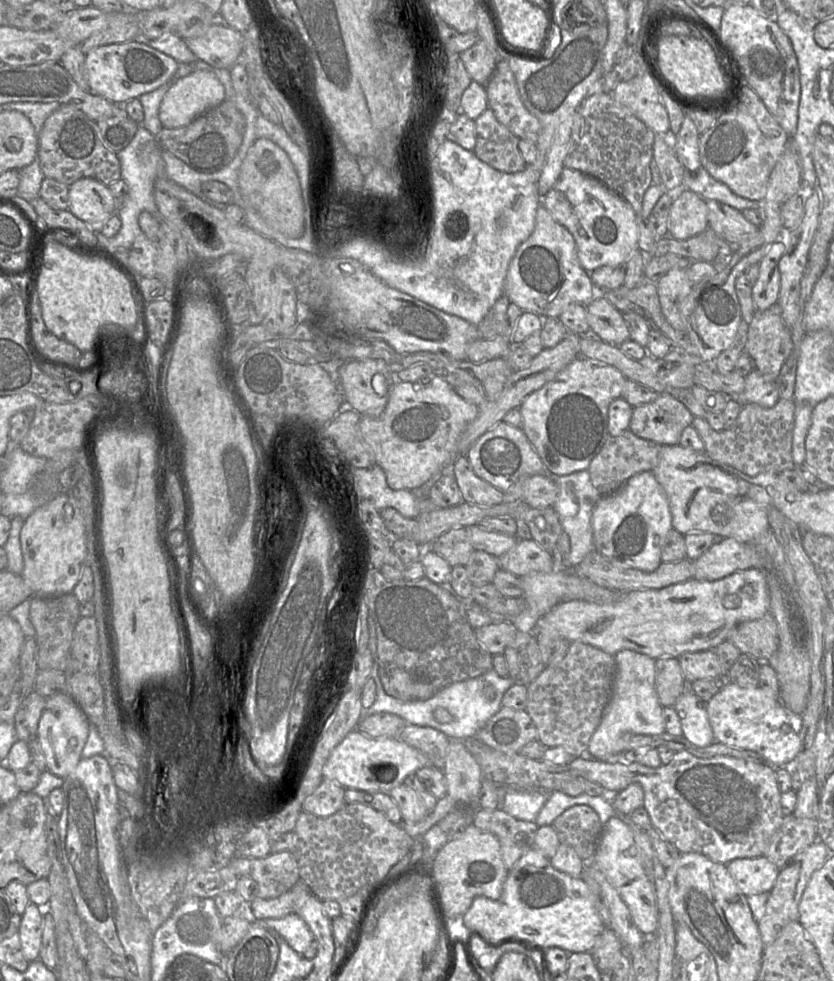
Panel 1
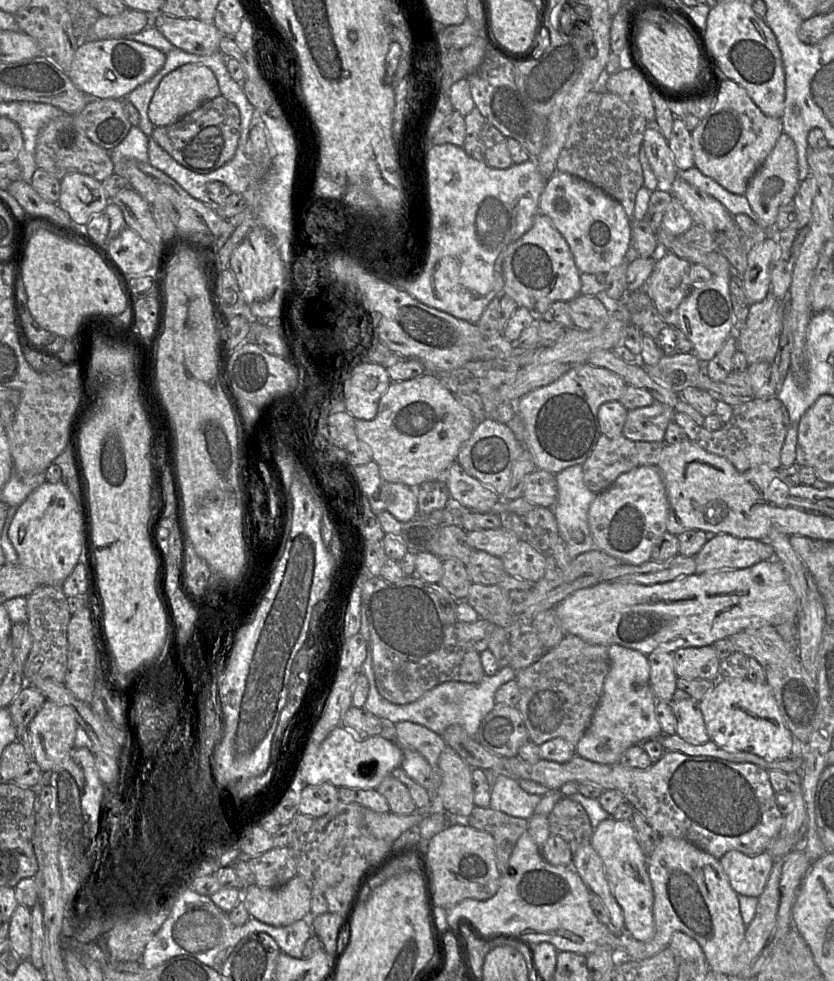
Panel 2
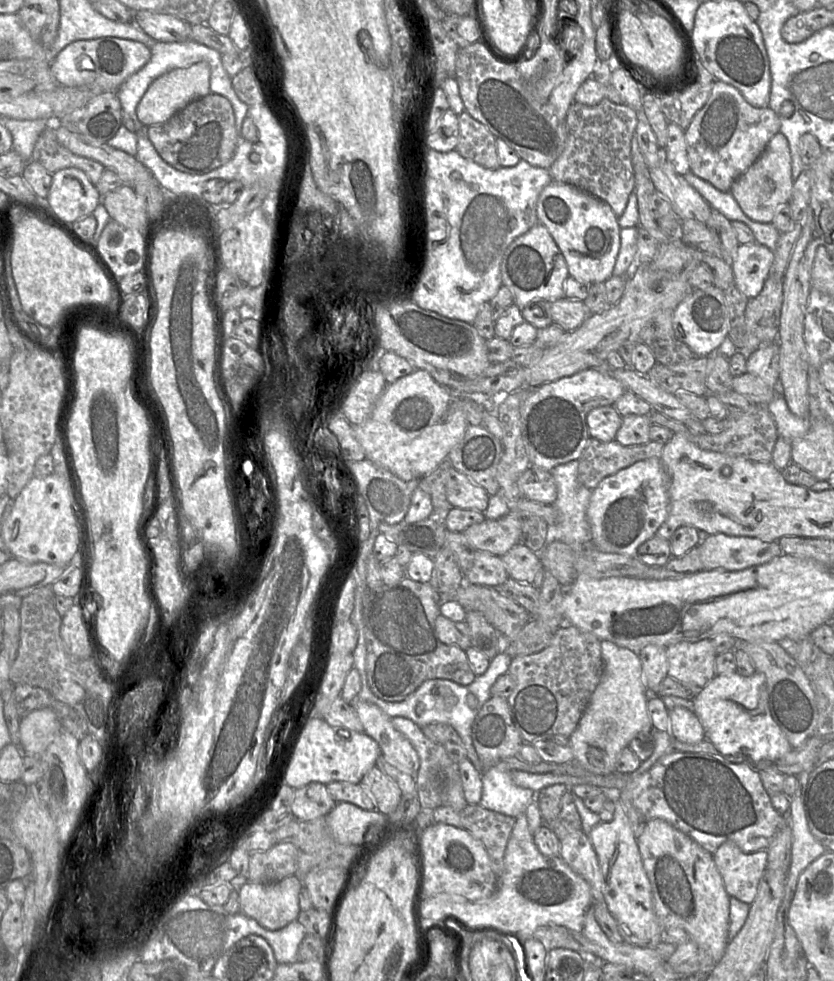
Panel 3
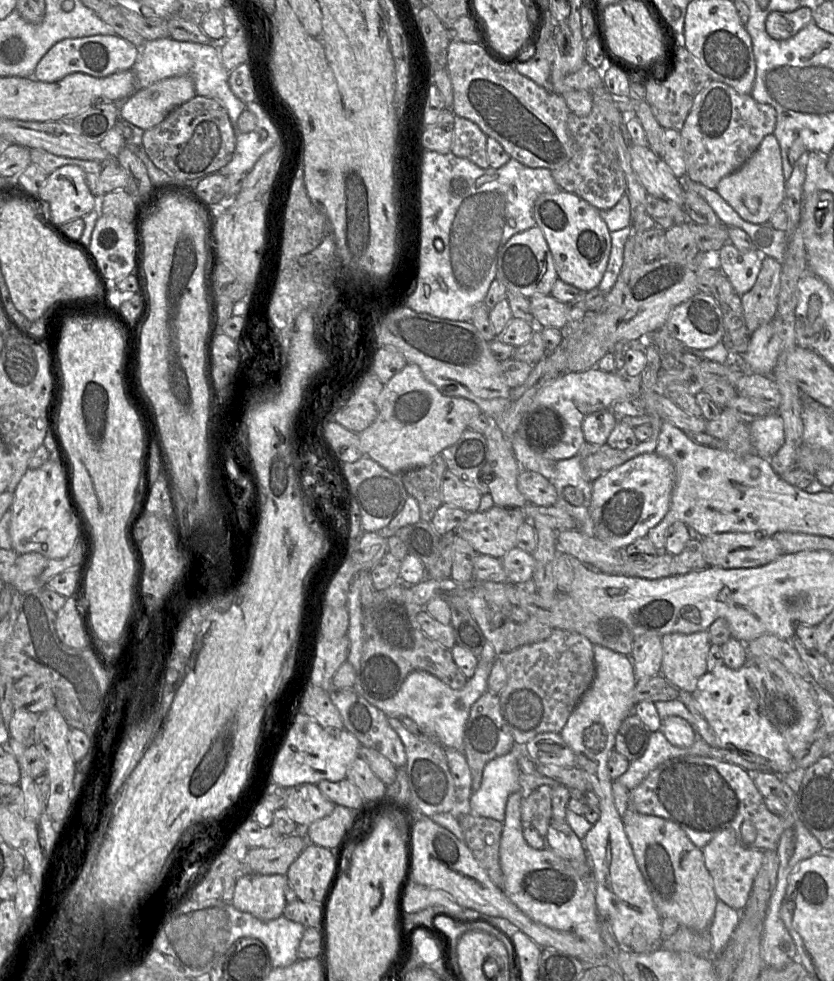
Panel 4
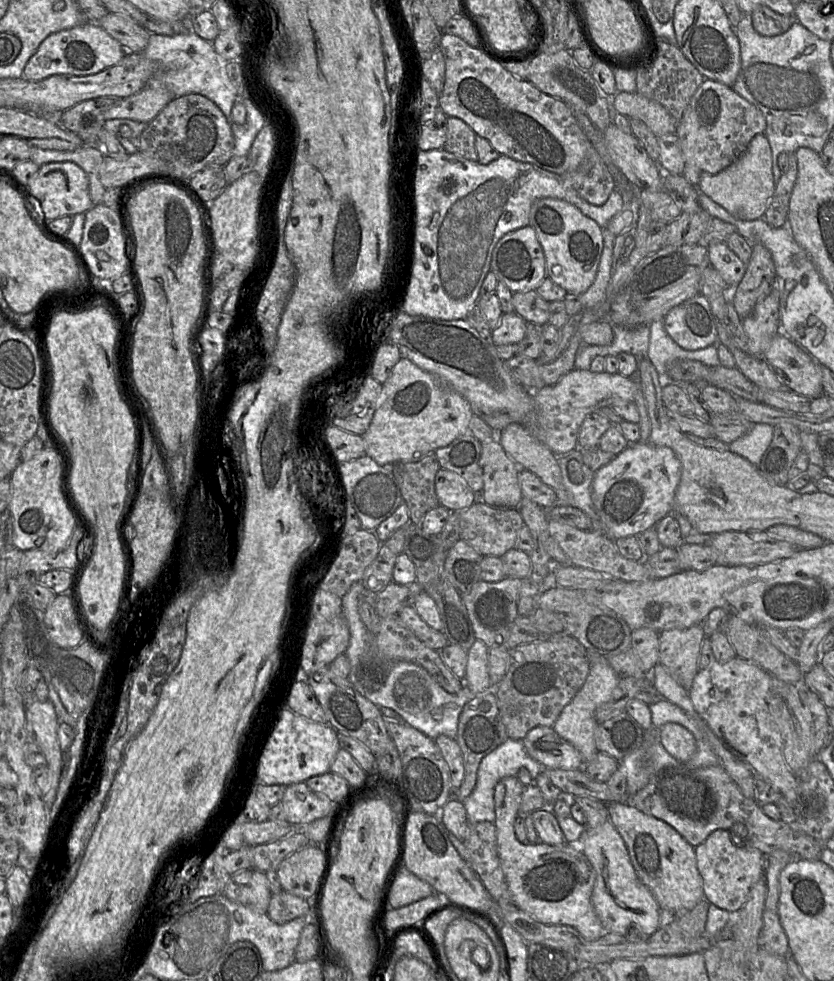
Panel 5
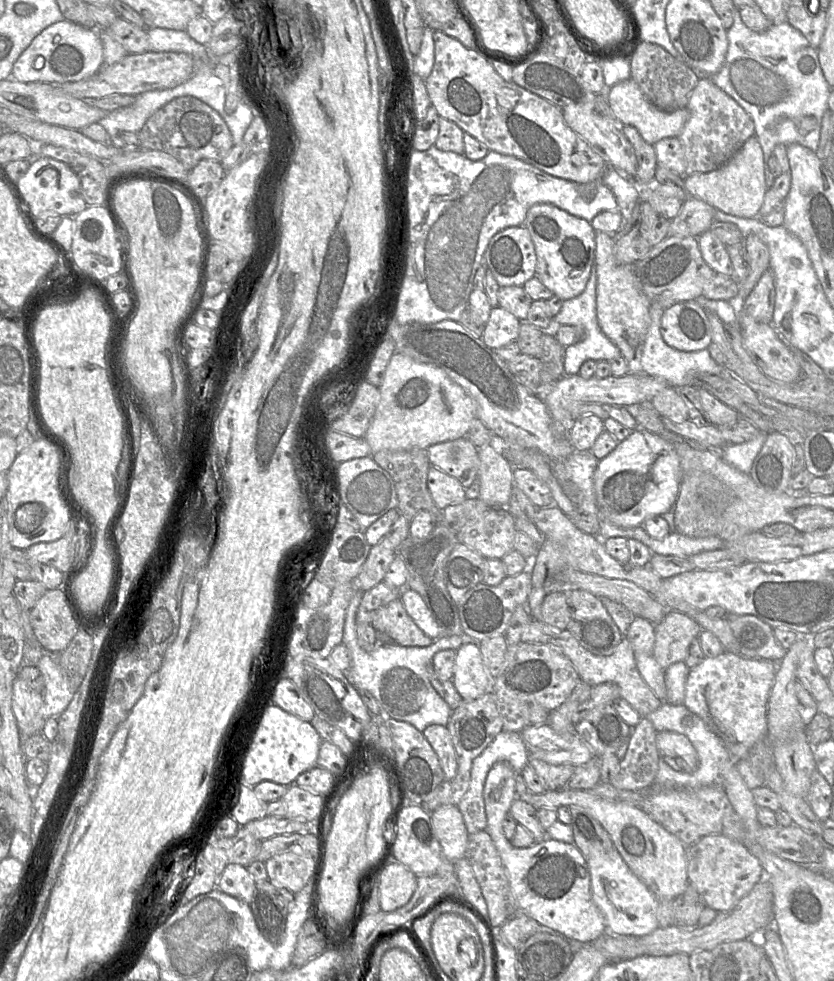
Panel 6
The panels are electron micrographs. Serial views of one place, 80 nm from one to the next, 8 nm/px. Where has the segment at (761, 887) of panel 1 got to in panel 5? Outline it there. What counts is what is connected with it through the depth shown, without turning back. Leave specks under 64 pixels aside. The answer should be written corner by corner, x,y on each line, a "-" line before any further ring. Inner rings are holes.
727,830
712,832
700,845
694,847
697,868
703,879
705,899
709,904
732,913
744,906
752,887
764,876
767,855
755,848
736,846

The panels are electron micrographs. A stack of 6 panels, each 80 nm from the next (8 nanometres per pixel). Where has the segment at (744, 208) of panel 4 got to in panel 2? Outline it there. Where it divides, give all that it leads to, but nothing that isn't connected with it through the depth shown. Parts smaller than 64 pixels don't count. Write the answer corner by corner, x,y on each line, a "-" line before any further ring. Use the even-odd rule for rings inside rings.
783,133
764,163
750,179
744,194
753,212
760,219
761,224
760,226
757,225
754,235
748,237
742,235
742,248
746,253
770,237
770,233
775,228
775,222
780,208
787,202
793,200
799,184
797,149
793,139

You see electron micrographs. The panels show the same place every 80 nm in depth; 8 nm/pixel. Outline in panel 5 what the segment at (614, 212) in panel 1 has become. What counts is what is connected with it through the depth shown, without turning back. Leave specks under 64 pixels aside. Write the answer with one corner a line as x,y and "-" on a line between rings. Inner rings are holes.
541,198
530,210
529,226
535,229
546,262
546,278
570,294
582,295
595,280
604,247
603,228
565,200

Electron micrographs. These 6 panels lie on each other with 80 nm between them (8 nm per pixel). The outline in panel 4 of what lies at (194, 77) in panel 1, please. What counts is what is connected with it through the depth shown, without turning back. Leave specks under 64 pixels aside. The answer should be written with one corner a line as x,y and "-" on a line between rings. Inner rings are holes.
190,76
170,77
134,92
124,101
119,117
147,130
194,96
196,92

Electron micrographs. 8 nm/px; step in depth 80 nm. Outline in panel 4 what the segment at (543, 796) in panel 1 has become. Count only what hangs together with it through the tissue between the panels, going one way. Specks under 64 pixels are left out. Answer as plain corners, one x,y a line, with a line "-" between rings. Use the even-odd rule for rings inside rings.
515,743
509,753
493,759
485,765
481,785
468,801
468,810
471,814
500,822
504,821
508,797
515,792
521,792
522,789
518,782
520,775
518,760
522,755
528,756
525,746

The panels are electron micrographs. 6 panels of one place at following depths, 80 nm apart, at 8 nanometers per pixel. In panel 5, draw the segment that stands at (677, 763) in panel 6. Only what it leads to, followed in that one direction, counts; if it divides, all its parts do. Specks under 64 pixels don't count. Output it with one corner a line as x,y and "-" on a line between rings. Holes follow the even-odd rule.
669,722
663,725
659,739
667,752
681,763
689,761
696,752
697,745
693,734
684,726

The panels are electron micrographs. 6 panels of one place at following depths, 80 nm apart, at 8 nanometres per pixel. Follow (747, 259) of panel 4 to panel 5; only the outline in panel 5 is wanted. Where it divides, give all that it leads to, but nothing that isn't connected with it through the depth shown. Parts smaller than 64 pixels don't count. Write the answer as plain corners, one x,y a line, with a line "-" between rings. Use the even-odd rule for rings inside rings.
712,243
706,247
710,265
721,274
729,287
734,288
743,279
747,264
726,243

